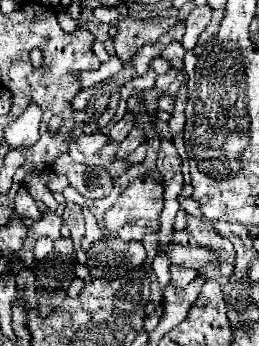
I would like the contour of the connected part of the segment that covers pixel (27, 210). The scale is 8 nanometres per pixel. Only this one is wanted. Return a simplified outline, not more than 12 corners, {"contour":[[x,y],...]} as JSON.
{"contour":[[26,183],[16,193],[16,213],[40,219],[40,211]]}

